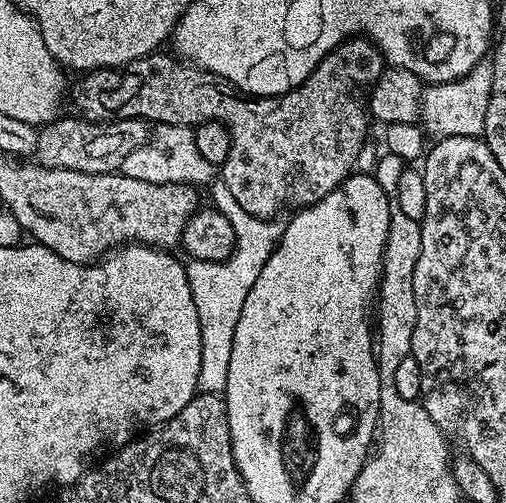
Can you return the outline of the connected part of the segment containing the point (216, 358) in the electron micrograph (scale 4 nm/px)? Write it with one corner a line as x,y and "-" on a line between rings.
221,180
216,181
209,191
211,191
212,200
215,201
212,202
214,209
220,210
225,216
225,220
229,220
229,224
233,224
235,247
231,255
223,262
191,260
186,263
186,267
189,288
193,292
193,304
197,304
197,320
201,320
201,348
203,351
201,352
199,390
204,394
223,394
229,380
229,355
233,353
233,332
237,332
237,320
241,320
241,307
245,304
245,296
249,296
249,288
253,288
257,276
261,276
261,268
265,268
265,260
269,260
269,256
274,252
279,237
283,234
284,223
269,218
258,218
245,212
245,208
241,208
241,204
237,204
237,200
233,200
233,192
229,192
229,188
225,188
225,184

